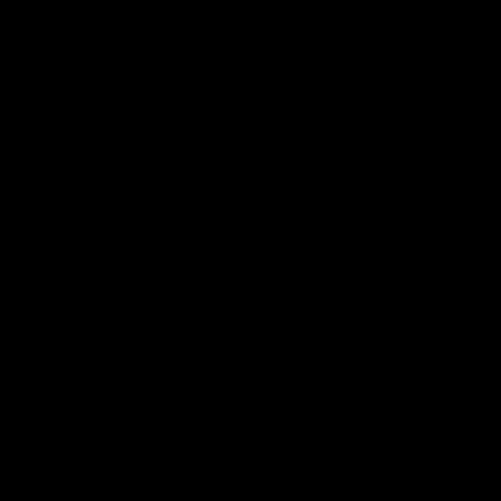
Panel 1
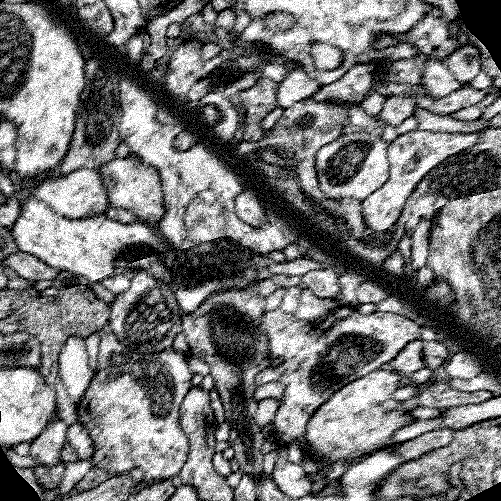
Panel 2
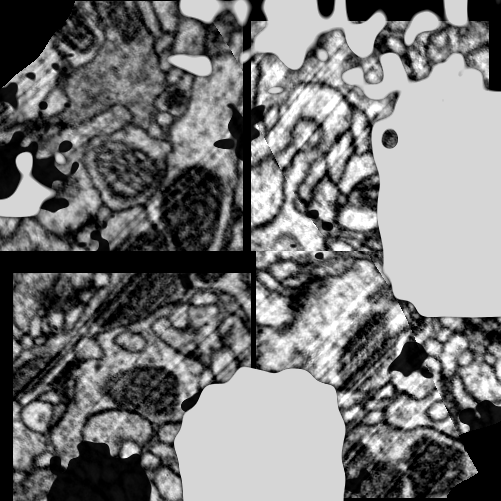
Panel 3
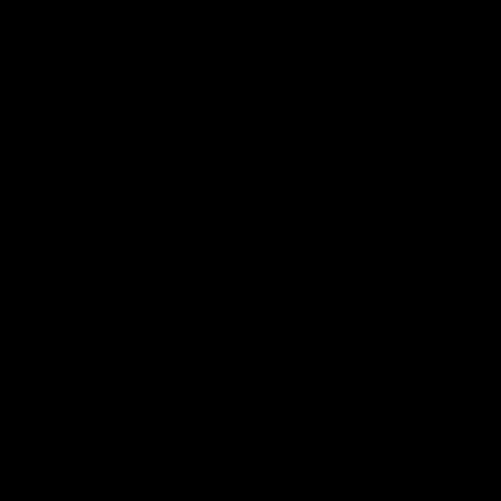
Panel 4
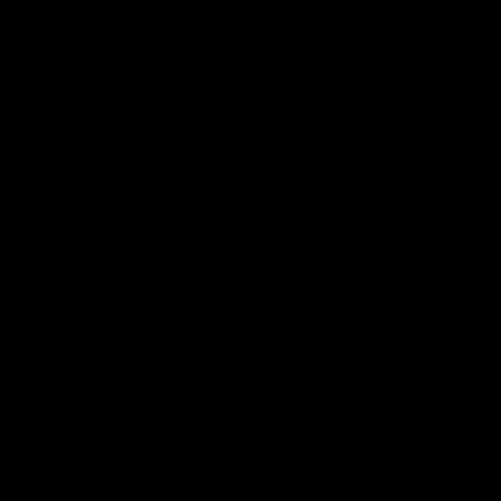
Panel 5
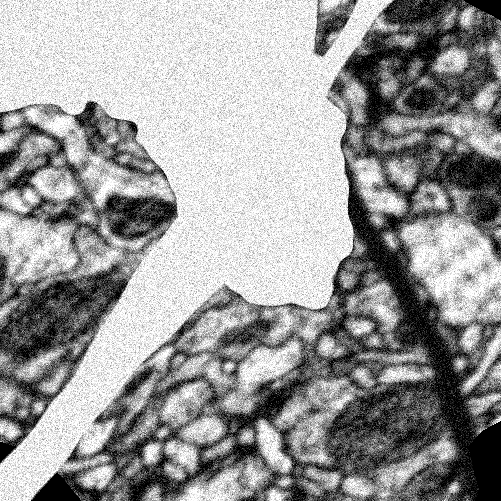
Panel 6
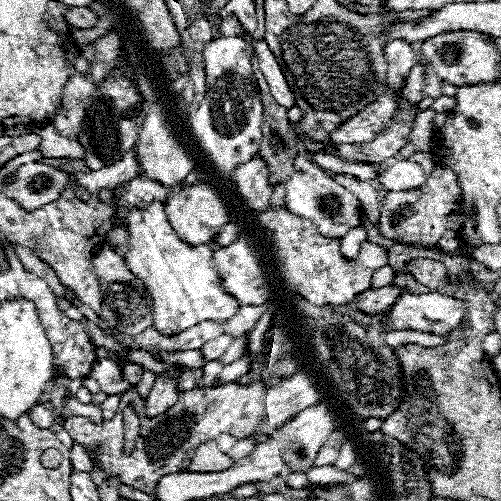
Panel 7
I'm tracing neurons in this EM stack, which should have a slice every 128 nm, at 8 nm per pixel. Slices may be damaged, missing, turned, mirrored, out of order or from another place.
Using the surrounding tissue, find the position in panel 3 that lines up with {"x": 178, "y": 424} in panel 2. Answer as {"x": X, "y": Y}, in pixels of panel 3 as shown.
{"x": 28, "y": 236}

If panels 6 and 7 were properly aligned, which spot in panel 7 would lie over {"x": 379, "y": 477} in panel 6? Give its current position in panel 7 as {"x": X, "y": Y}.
{"x": 382, "y": 39}

